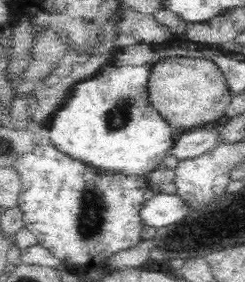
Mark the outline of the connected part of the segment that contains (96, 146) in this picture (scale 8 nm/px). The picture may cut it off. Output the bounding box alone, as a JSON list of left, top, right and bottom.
[50,56,177,172]

